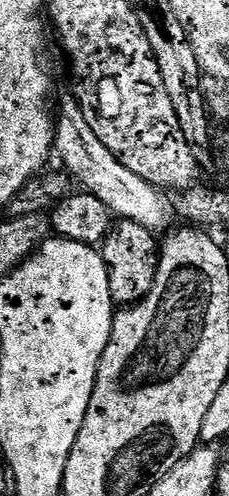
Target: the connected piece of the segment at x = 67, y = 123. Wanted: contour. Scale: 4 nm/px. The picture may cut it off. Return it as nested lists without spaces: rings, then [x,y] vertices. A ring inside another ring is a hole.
[[[67,95],[63,98],[60,108],[58,104],[53,131],[53,149],[57,158],[59,156],[62,160],[61,165],[79,185],[82,184],[80,186],[85,191],[102,201],[115,217],[138,222],[153,234],[161,234],[160,232],[166,229],[169,231],[175,225],[175,218],[178,218],[175,201],[163,189],[148,183],[118,162],[117,156],[106,149],[99,141],[98,134],[95,134],[86,122],[75,95]]]

